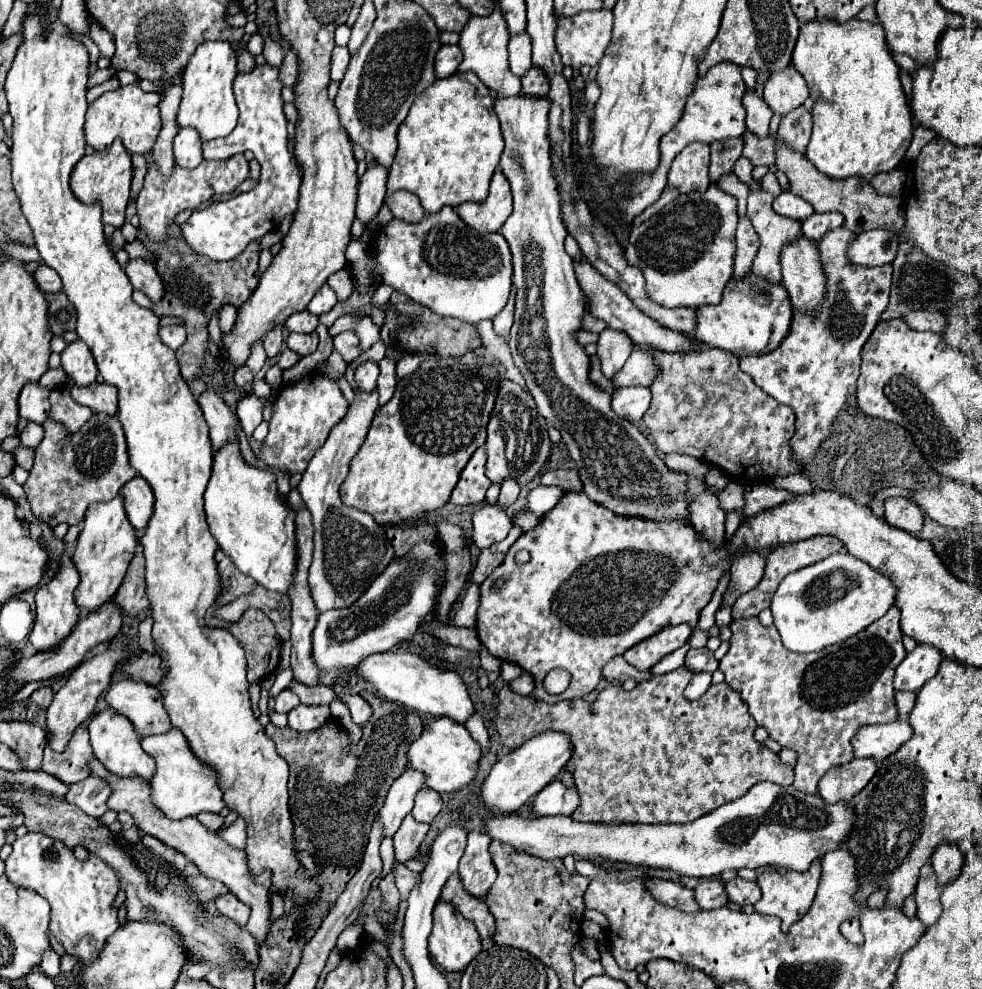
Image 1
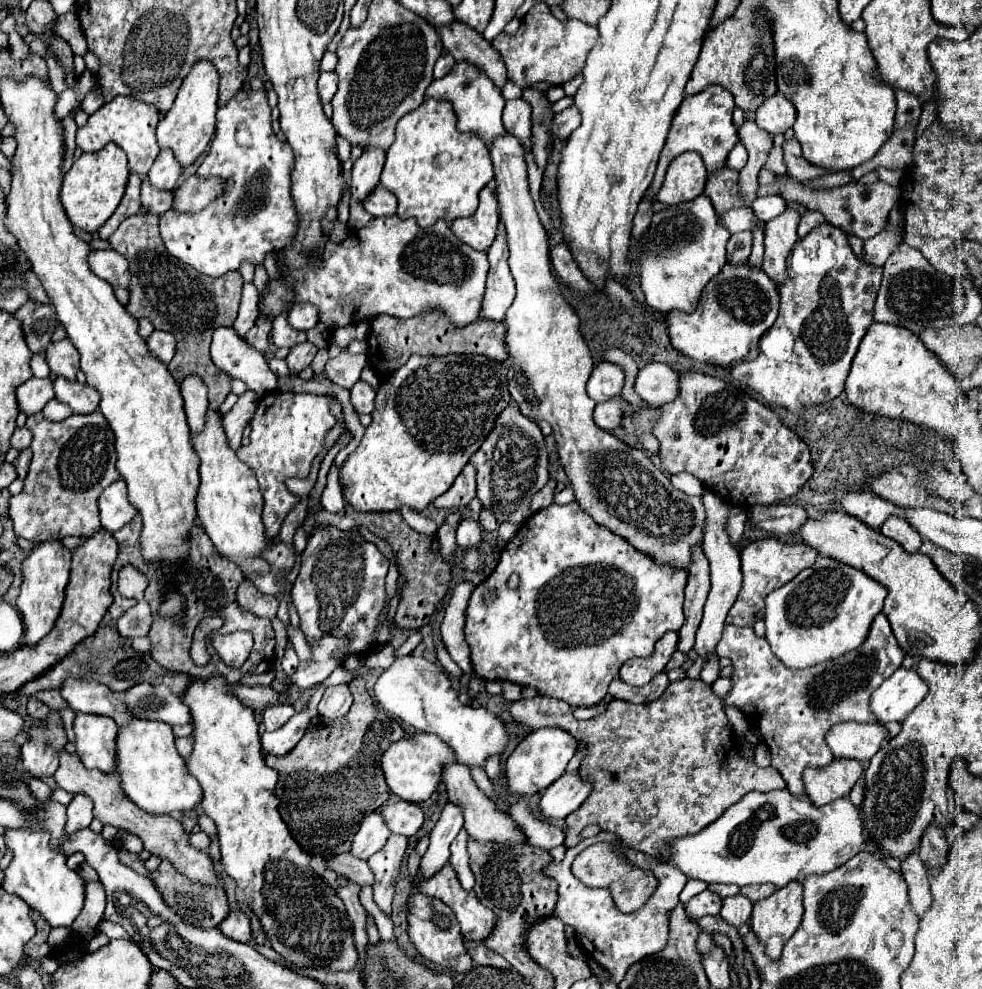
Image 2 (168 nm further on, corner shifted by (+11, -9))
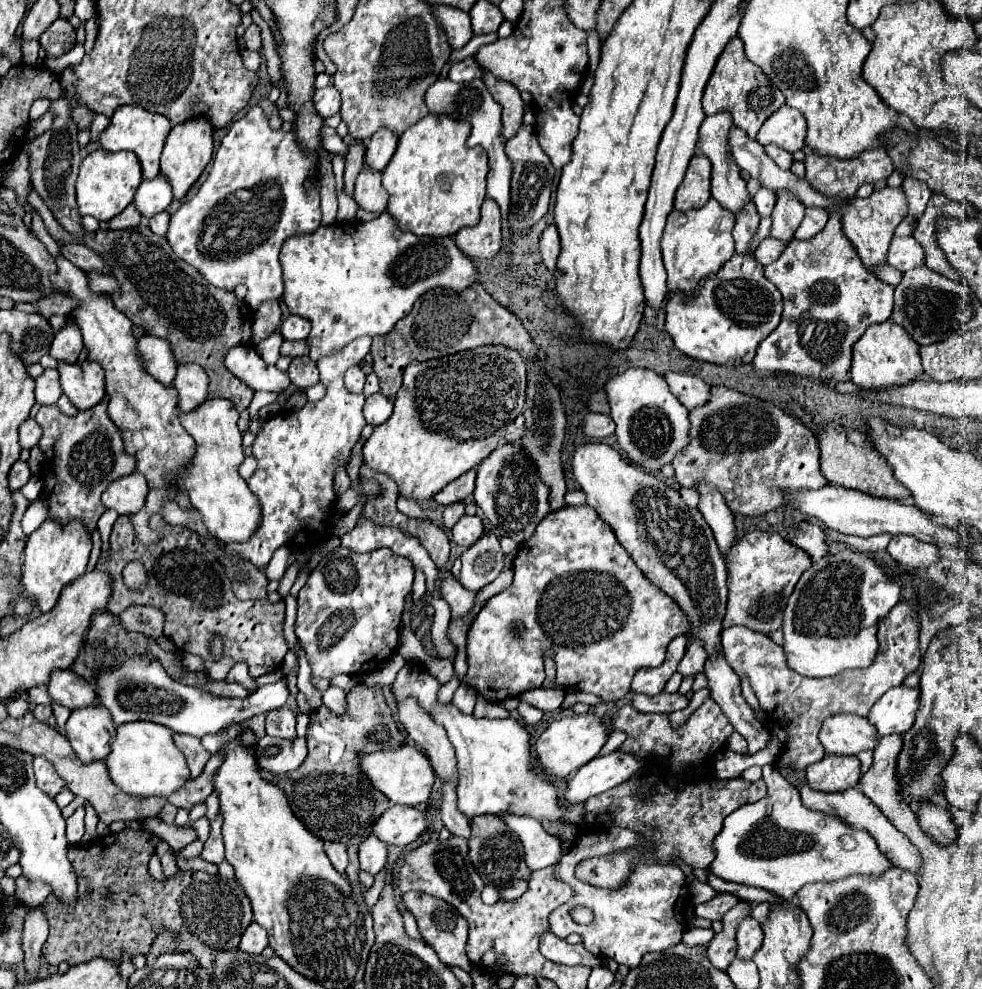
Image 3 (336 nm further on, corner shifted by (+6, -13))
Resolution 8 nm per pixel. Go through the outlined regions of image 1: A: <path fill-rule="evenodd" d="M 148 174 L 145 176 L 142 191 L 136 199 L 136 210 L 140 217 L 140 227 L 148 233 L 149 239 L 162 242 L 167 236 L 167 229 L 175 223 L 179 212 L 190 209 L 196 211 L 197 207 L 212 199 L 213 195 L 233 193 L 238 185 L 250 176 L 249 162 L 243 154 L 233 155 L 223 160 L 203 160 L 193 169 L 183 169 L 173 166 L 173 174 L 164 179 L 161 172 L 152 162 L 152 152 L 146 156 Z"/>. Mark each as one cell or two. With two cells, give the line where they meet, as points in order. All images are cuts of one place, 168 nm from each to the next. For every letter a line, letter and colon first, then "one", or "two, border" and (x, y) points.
A: one

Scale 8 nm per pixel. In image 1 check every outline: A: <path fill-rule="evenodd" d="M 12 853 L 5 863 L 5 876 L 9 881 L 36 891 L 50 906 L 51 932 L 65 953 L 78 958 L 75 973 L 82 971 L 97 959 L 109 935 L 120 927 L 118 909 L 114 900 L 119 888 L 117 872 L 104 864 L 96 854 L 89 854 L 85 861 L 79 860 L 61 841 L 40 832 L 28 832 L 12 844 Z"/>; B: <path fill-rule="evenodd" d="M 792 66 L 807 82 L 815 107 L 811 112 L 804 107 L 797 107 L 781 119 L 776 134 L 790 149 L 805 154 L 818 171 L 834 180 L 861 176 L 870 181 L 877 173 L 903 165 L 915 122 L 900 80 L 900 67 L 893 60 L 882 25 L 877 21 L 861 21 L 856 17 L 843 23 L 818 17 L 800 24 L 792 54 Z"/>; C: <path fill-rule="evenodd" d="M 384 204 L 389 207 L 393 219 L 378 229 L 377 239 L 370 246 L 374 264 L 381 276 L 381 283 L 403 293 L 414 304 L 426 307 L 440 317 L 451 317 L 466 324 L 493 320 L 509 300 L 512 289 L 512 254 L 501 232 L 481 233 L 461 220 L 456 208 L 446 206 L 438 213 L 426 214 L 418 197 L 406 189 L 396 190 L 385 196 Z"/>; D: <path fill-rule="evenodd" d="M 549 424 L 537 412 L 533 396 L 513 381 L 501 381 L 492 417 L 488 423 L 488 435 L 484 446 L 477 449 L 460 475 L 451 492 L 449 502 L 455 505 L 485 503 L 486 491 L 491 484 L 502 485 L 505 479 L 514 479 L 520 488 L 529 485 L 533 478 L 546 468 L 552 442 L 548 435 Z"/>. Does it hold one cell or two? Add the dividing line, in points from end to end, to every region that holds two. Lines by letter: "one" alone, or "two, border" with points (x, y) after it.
A: one
B: two, border (811, 112), (811, 133), (804, 153)
C: two, border (426, 214), (416, 222), (393, 217)
D: two, border (484, 446), (486, 455), (485, 473), (491, 483)

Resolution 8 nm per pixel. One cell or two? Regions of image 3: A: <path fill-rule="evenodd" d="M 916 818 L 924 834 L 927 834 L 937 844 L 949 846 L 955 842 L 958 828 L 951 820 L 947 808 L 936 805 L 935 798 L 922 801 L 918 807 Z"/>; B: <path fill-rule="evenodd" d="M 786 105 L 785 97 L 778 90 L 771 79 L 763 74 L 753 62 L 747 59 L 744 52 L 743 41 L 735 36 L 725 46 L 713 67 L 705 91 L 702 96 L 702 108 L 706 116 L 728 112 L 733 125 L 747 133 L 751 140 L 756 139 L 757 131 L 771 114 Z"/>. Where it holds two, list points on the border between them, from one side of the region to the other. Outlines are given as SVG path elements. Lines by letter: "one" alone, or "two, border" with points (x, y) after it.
A: one
B: one

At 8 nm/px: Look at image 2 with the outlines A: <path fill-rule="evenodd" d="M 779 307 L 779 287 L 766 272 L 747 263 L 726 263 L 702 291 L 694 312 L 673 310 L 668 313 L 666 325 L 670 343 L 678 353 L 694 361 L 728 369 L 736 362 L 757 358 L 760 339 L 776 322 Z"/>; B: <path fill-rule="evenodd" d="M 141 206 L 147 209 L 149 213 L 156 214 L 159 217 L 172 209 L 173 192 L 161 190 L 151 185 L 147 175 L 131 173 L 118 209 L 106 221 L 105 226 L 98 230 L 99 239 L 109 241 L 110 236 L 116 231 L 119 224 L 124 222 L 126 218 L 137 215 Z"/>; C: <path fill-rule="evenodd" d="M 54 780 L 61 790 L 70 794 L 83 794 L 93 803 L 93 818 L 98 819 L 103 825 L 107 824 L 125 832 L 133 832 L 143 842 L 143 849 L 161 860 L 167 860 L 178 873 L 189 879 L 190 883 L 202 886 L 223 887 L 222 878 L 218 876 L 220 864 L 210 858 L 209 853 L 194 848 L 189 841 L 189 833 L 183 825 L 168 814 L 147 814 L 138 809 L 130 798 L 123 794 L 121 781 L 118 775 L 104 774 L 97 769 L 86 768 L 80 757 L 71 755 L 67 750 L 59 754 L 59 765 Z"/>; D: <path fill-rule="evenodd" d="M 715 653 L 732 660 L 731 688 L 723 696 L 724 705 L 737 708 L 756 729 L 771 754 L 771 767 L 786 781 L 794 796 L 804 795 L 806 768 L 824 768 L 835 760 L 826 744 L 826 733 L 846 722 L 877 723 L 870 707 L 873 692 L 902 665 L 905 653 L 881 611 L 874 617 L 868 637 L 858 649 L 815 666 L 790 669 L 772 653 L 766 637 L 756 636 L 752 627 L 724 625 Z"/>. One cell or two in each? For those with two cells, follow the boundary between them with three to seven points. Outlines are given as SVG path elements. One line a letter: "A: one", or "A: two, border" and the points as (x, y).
A: one
B: two, border (142, 176), (140, 184), (140, 203), (142, 205)
C: one
D: one

